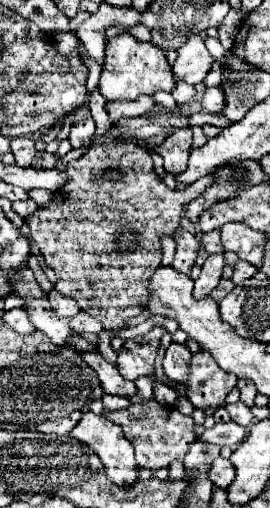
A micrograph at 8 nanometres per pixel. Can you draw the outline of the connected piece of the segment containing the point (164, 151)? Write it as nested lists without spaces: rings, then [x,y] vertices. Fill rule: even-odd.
[[[185,128],[185,130],[175,132],[163,144],[155,146],[155,144],[147,144],[145,140],[137,140],[137,144],[143,146],[145,150],[149,150],[149,152],[159,154],[165,160],[165,170],[169,174],[177,176],[187,168],[187,156],[191,152],[191,140],[193,140],[191,128]]]

